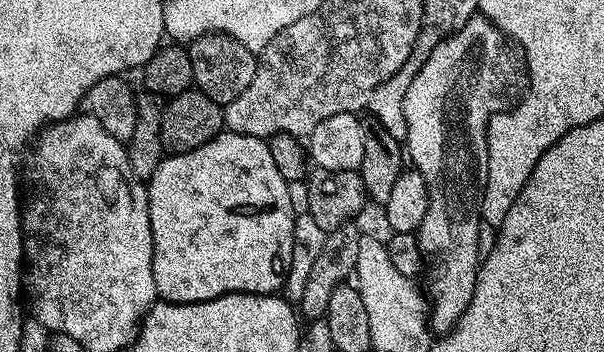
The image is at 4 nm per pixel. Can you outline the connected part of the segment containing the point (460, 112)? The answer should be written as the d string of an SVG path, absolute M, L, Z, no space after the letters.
M474 16L469 22L462 24L462 28L458 28L453 34L440 41L438 48L434 48L434 52L430 54L430 60L426 60L426 64L422 64L418 76L414 76L414 80L410 82L410 89L406 92L406 104L404 105L404 111L406 112L406 154L410 162L412 160L411 165L422 176L422 180L426 180L426 192L428 193L426 216L422 216L418 237L420 247L423 248L427 261L430 263L426 270L426 274L428 272L426 294L430 299L430 326L437 335L443 336L448 334L456 327L462 312L466 312L466 308L474 296L476 274L480 270L481 263L478 256L479 224L482 221L480 209L482 208L482 196L484 195L486 180L488 179L488 125L495 114L512 109L520 101L524 91L527 89L528 65L524 63L523 54L513 45L508 35L501 32L489 18Z

